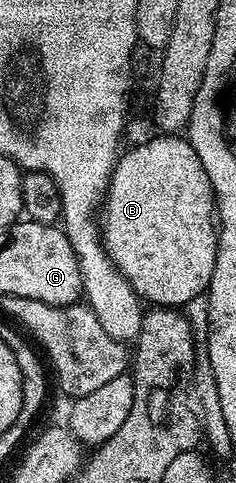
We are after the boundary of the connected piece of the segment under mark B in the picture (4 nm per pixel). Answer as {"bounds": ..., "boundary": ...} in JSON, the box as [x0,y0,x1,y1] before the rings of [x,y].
{"bounds":[100,134,219,309],"boundary":[[[162,134],[166,136],[154,136],[151,140],[146,140],[143,144],[138,144],[135,148],[127,147],[125,151],[121,153],[118,157],[118,164],[114,167],[114,176],[110,180],[110,185],[106,188],[104,193],[104,199],[100,204],[100,212],[102,208],[102,220],[100,216],[100,235],[106,246],[106,253],[110,255],[110,261],[114,263],[116,267],[120,270],[120,274],[124,274],[124,278],[128,278],[128,282],[132,286],[132,290],[136,290],[136,294],[140,297],[147,305],[157,306],[159,308],[177,308],[181,309],[183,306],[188,305],[194,298],[197,296],[203,295],[209,289],[210,279],[212,278],[212,274],[214,273],[214,267],[216,266],[216,254],[218,253],[218,233],[219,229],[216,227],[216,201],[214,198],[214,189],[210,187],[210,179],[208,178],[208,174],[204,170],[204,166],[200,162],[200,158],[196,154],[196,150],[192,145],[190,145],[189,139],[185,135],[182,134]]]}

